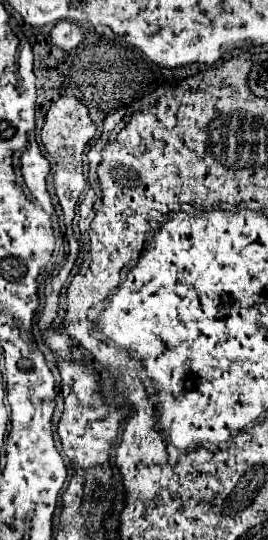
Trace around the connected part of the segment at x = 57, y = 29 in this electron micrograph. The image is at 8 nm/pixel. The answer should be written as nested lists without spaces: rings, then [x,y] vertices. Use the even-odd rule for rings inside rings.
[[[58,22],[50,32],[50,39],[52,44],[58,46],[60,50],[70,52],[82,44],[84,32],[74,22]]]

